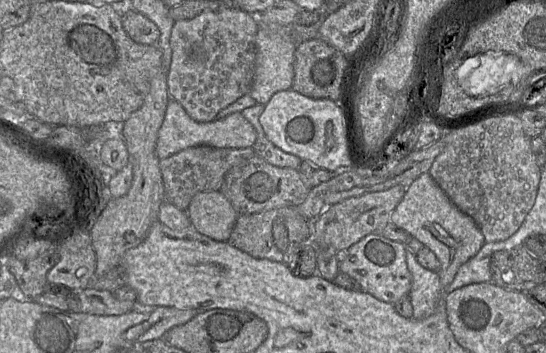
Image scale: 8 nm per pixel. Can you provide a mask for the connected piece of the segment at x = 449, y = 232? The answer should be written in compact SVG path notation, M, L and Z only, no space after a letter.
M429 172L418 176L390 215L390 222L432 250L440 262L441 284L448 287L459 267L475 256L485 243L484 235L469 215L458 209L437 185Z

